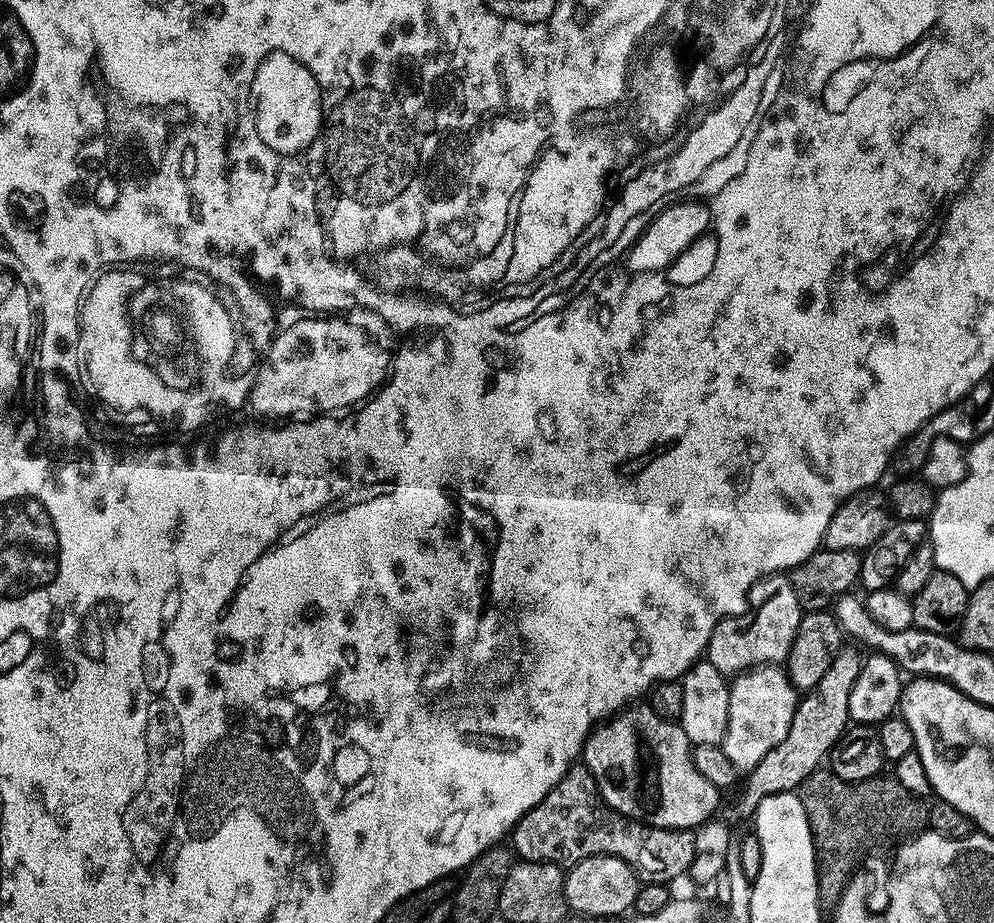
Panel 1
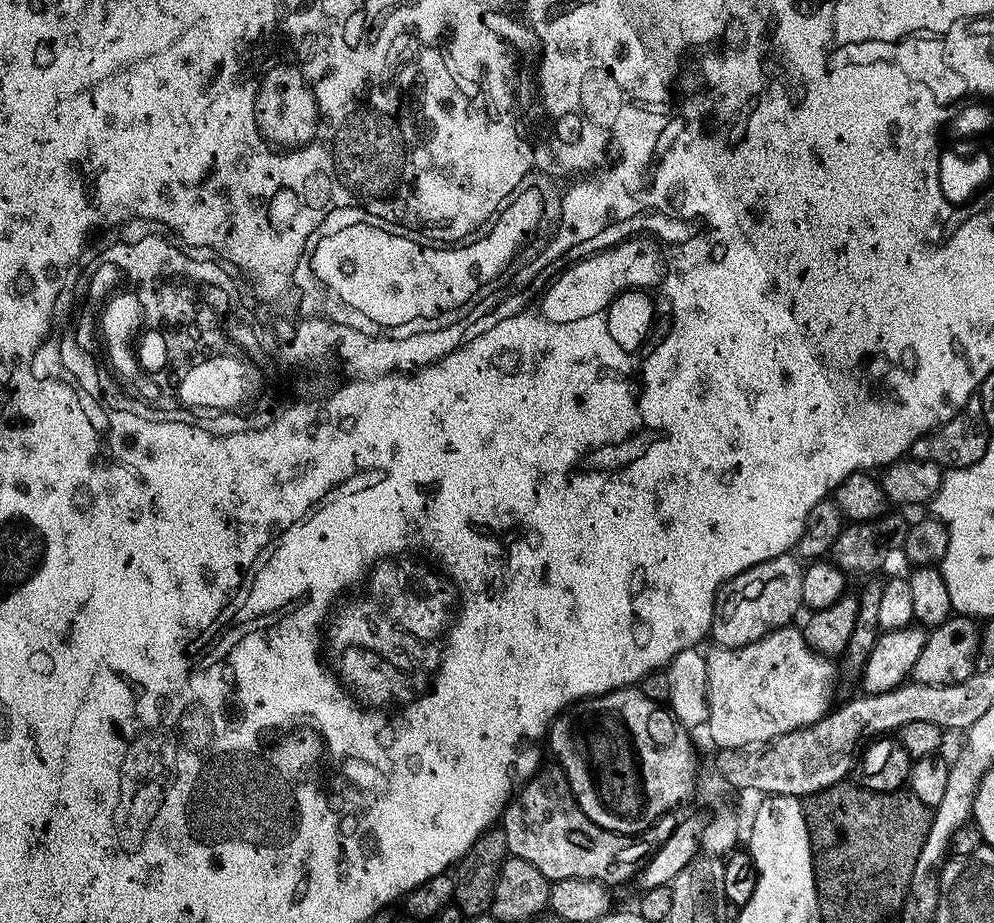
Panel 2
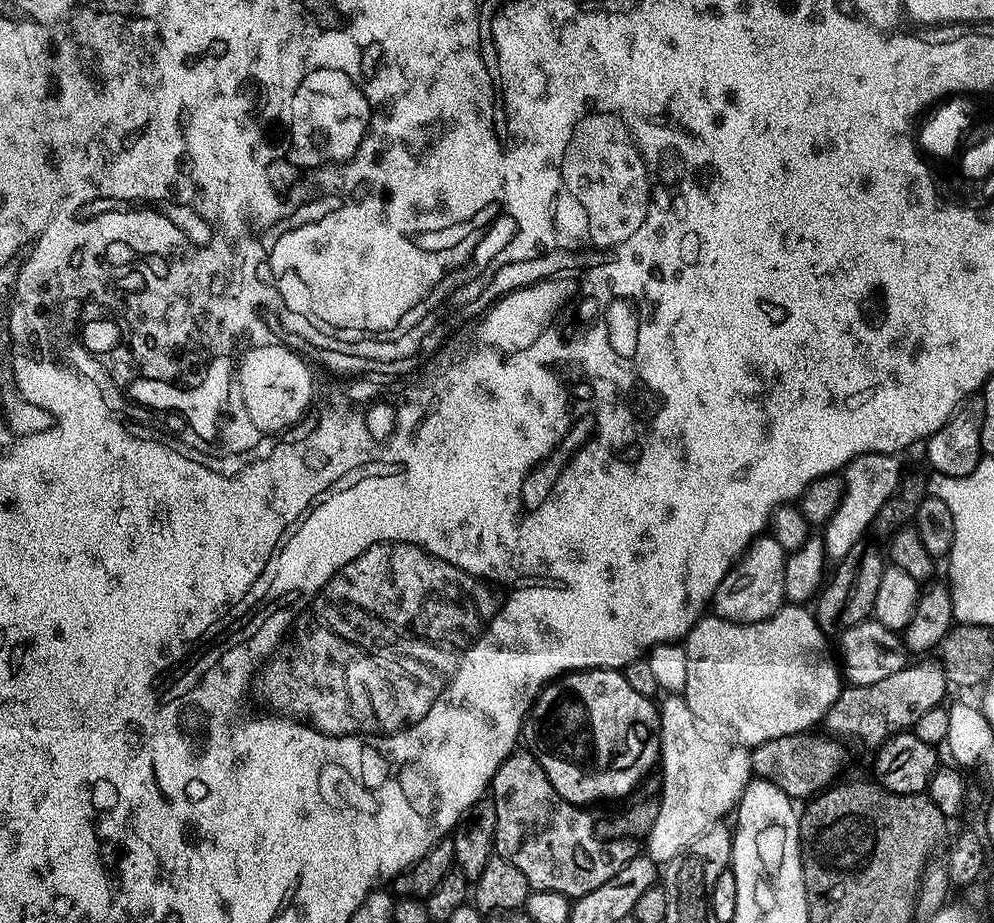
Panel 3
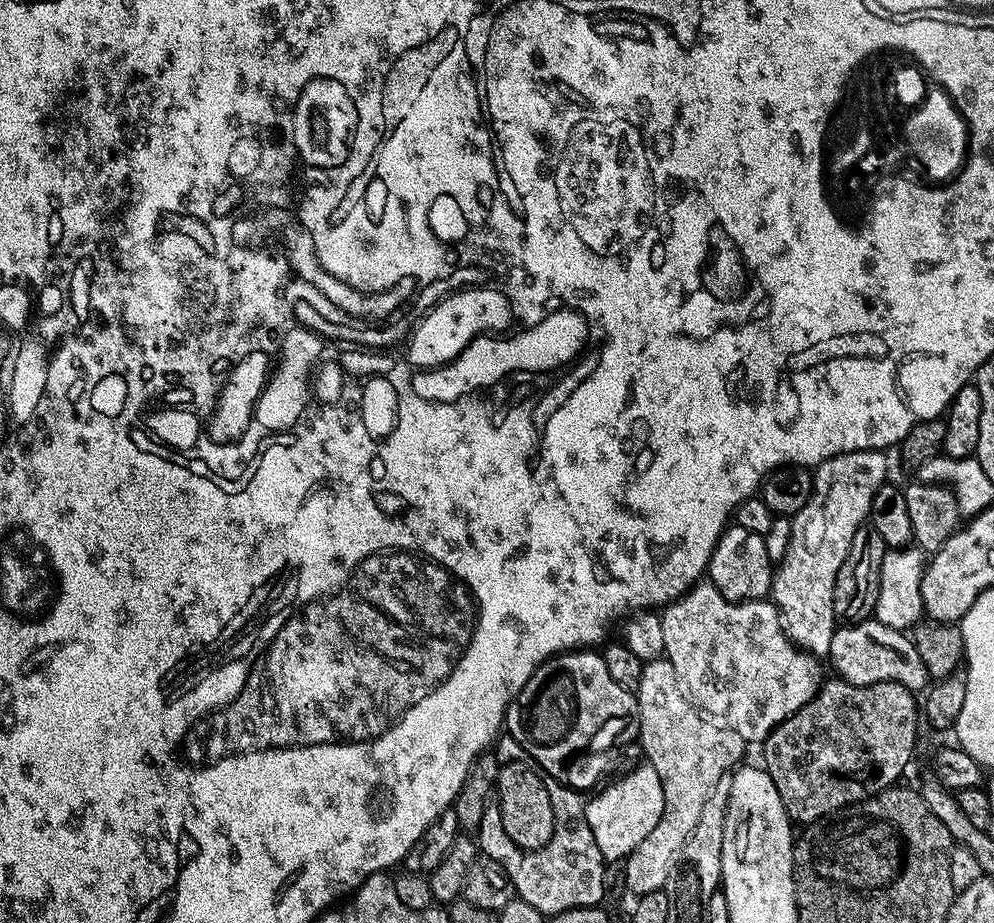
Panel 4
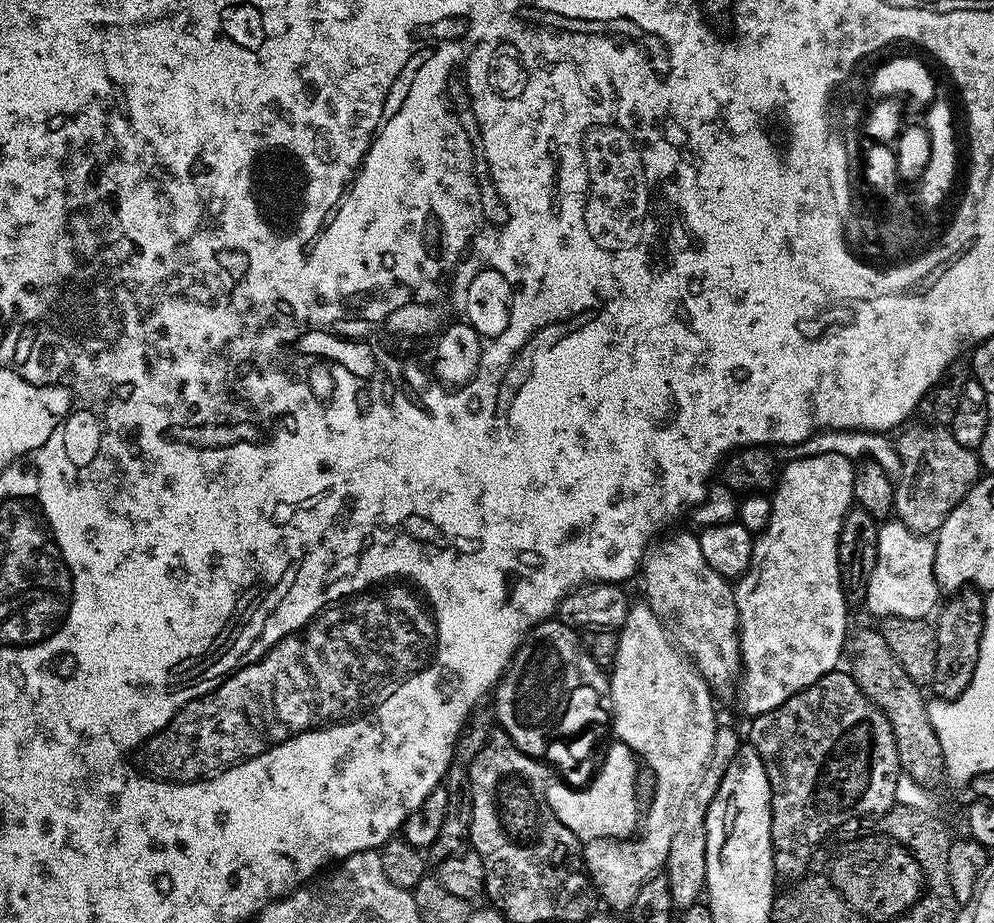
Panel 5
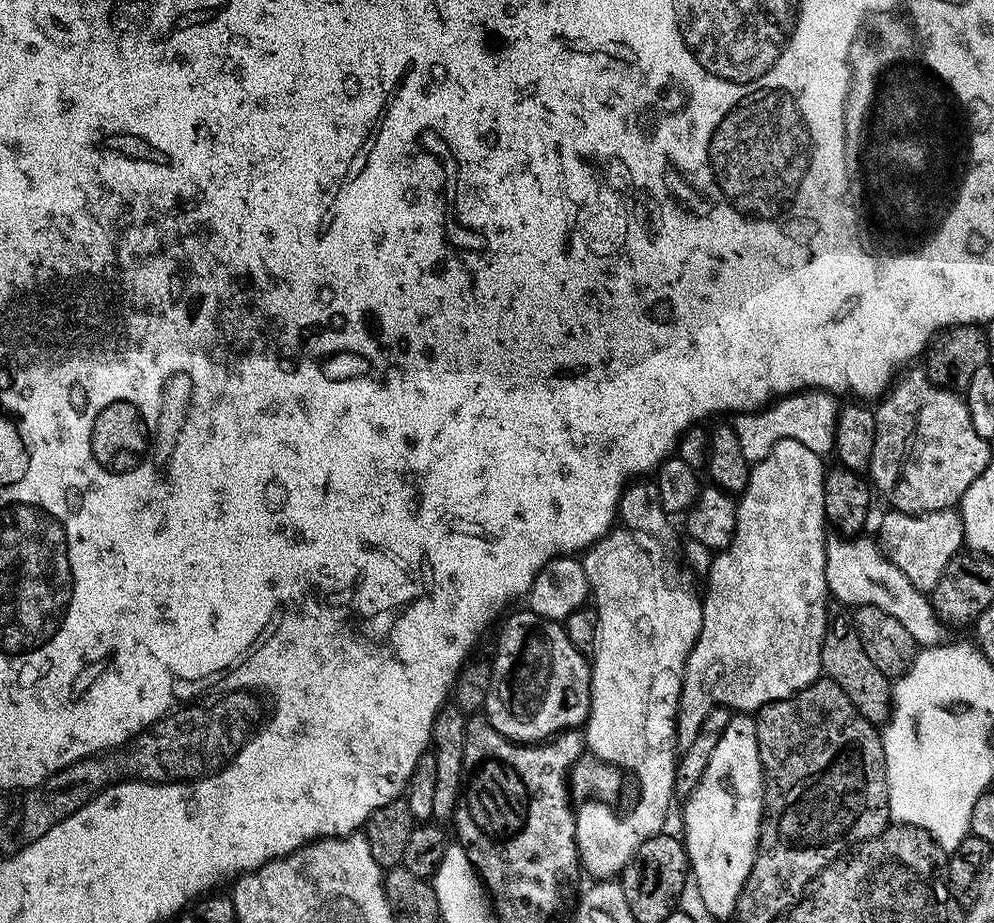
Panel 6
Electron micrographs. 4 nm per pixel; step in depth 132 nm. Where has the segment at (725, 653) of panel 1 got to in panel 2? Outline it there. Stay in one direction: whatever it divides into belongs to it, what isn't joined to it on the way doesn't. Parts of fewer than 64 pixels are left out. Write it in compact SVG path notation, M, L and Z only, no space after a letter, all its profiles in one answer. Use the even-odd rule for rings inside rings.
M785 554L748 568L726 582L718 590L714 602L711 639L716 639L715 643L722 648L741 648L780 628L789 627L803 605L803 574L801 561L795 555Z

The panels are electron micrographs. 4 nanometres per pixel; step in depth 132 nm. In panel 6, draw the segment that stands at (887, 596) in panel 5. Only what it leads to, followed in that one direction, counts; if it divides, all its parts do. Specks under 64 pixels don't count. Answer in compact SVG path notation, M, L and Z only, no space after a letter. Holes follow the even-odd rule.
M896 509L885 511L876 534L882 553L892 564L898 566L912 585L923 592L936 587L953 556L963 547L964 527L957 511L934 511L921 516L910 515Z

